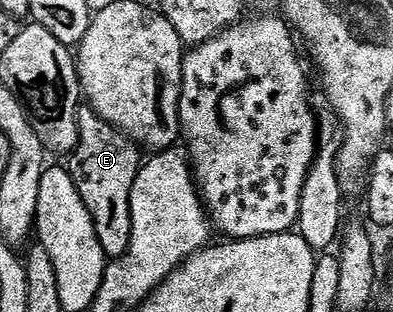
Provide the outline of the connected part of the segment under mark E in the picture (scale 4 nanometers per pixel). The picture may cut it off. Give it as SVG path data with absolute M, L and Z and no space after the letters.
M90 106L80 107L78 115L79 141L75 151L69 156L69 161L71 161L69 171L77 186L77 194L81 194L81 198L93 218L93 226L97 230L101 250L107 255L108 261L112 261L125 255L129 250L129 242L131 241L131 191L141 167L141 159L139 160L141 152L134 140L130 140L119 129L101 119Z

